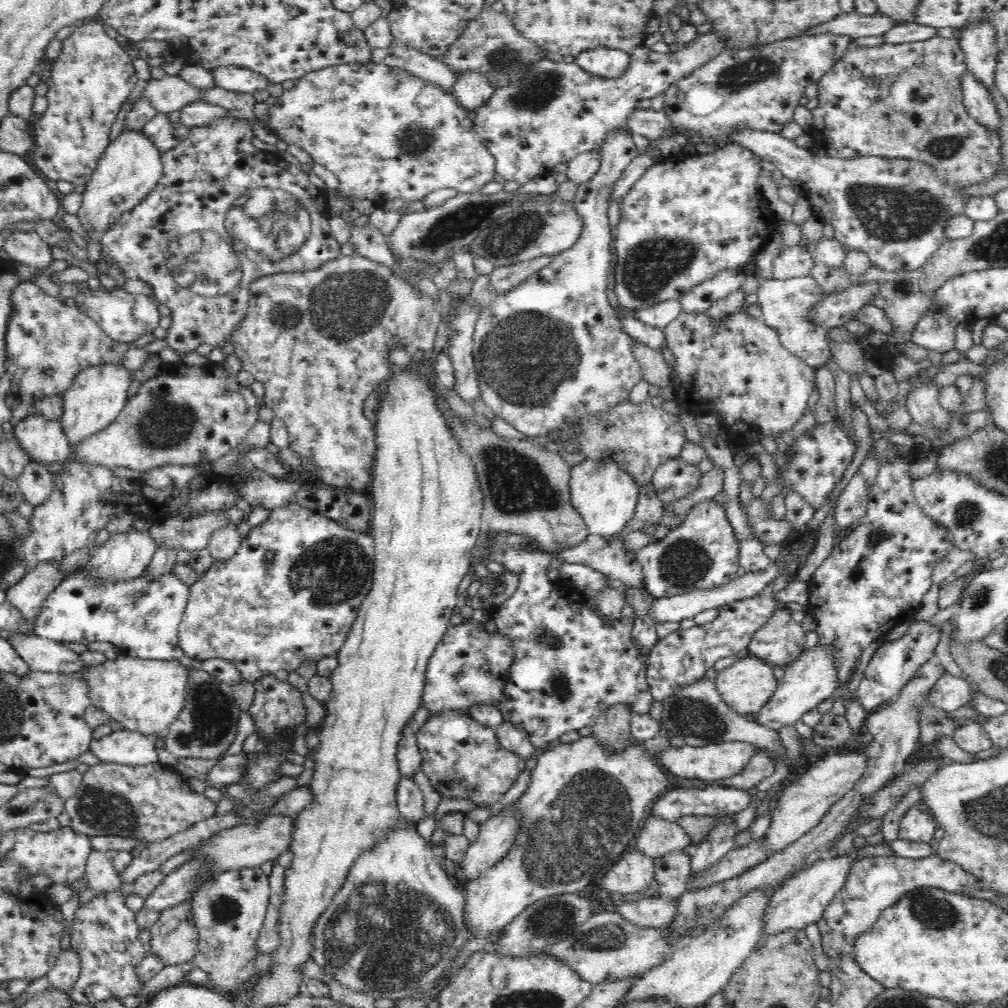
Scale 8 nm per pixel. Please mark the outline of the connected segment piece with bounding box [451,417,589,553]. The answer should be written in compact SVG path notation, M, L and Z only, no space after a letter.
M454 417L451 427L457 434L460 444L468 451L474 461L474 467L483 493L483 512L481 520L493 532L512 532L525 535L536 541L542 549L559 553L580 545L589 535L583 523L571 506L568 480L571 467L558 453L548 451L534 440L507 439L496 436L492 429L482 430L473 421L467 426L460 426L459 419Z

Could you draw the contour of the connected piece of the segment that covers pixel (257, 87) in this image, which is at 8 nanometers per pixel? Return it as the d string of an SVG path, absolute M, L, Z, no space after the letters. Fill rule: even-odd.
M216 68L213 75L217 87L248 94L265 91L272 83L265 76L244 68Z

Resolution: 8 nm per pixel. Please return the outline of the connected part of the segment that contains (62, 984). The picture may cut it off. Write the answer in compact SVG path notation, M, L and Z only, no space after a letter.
M62 952L53 968L46 974L50 988L63 994L72 994L80 977L79 959L76 952Z

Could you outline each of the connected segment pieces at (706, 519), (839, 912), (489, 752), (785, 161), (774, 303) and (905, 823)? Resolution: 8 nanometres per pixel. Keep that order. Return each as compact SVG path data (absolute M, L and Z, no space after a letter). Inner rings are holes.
M708 499L705 502L694 505L685 516L684 522L676 529L671 530L664 539L659 541L651 540L646 547L637 551L637 559L642 563L644 574L646 575L647 588L649 588L649 592L652 593L652 598L658 599L678 594L690 594L689 592L694 591L705 591L706 589L716 588L730 582L730 580L736 577L736 570L738 570L739 567L739 550L739 541L736 539L733 528L729 524L726 512L724 512L722 507Z
M896 854L862 857L850 866L846 882L834 894L830 904L826 905L822 918L815 922L821 934L822 950L829 964L844 958L856 960L858 943L875 927L882 912L899 903L904 895L919 888L930 887L953 893L979 890L976 883L972 875L966 874L954 863L940 859L937 854L925 859L904 858Z
M446 708L440 712L431 712L422 727L414 727L414 737L423 756L422 771L442 796L467 797L479 805L482 802L487 803L487 806L492 805L503 797L517 776L525 769L524 759L502 747L497 732L474 720L467 710Z
M735 125L725 129L727 142L742 145L750 149L757 157L776 164L784 177L790 180L808 180L804 182L803 194L812 202L813 216L821 223L832 224L835 238L844 246L869 254L874 267L886 272L912 272L922 268L939 246L948 240L948 224L965 212L969 200L974 198L966 192L973 184L950 182L941 176L941 172L919 158L906 156L839 156L811 155L807 148L800 147L793 139L784 138L776 132L756 130L752 127Z
M798 277L788 280L768 279L762 281L758 278L759 289L757 290L758 300L762 310L762 320L768 326L779 328L779 339L781 345L799 356L806 365L817 368L825 365L831 357L830 348L826 343L825 333L827 329L816 326L802 319L802 312L814 302L818 300L821 288L816 285L810 277Z
M910 807L899 824L898 839L910 842L930 842L937 829L932 817L918 809Z

